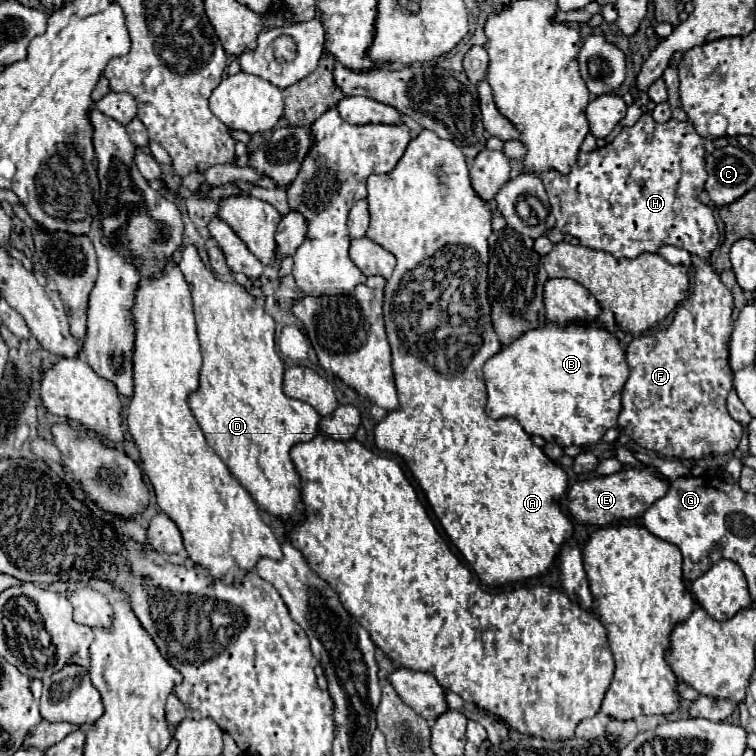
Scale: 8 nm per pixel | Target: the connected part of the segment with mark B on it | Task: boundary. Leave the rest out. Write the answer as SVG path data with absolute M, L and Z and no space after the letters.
M546 321L540 329L528 329L510 345L502 345L502 349L484 363L484 381L488 389L486 413L492 419L514 417L528 435L540 435L560 447L584 447L600 441L608 429L618 427L626 379L628 363L620 341L600 321L568 323L564 327Z

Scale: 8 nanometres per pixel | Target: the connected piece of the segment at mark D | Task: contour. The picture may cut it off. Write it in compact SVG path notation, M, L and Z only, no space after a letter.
M196 245L182 249L178 269L182 271L194 299L194 315L204 359L200 369L200 385L194 393L190 393L188 405L196 421L200 423L208 445L220 455L220 459L228 465L232 475L252 495L252 499L276 519L300 521L304 509L300 495L300 477L288 457L288 451L292 445L310 441L318 433L320 415L308 403L292 399L282 391L284 363L276 351L274 319L240 283L220 281L216 273L212 273L212 269L202 263Z

